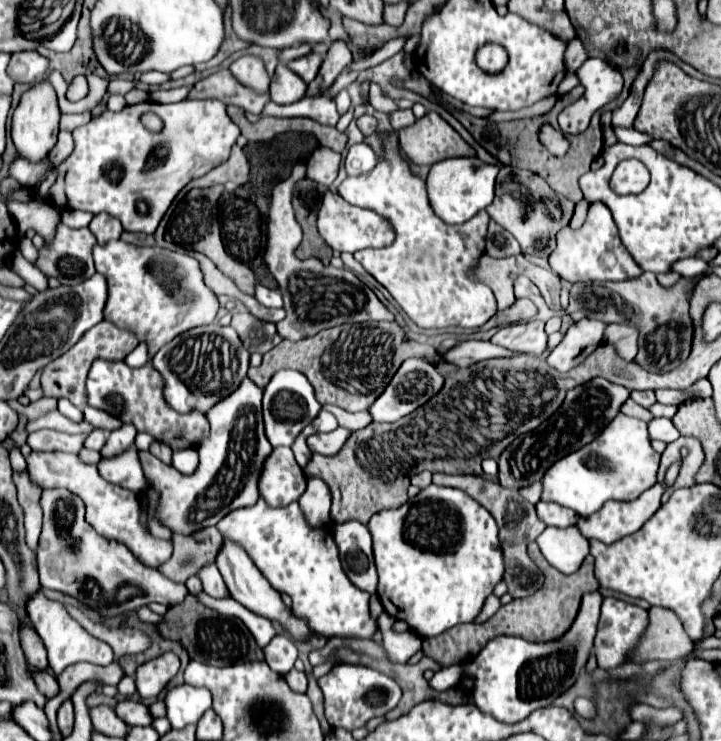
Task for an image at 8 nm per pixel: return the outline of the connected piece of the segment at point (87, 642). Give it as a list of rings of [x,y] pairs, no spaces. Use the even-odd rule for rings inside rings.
[[[35,592],[27,600],[27,614],[29,614],[39,638],[43,640],[43,644],[47,648],[49,666],[55,672],[55,676],[59,676],[67,666],[71,666],[75,662],[93,662],[99,666],[107,666],[113,662],[113,650],[109,650],[109,646],[105,642],[93,638],[83,626],[73,622],[73,618],[69,618],[69,614],[65,614],[65,608],[59,602],[47,600],[41,592]]]

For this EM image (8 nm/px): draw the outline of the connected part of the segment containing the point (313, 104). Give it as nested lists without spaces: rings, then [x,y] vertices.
[[[305,96],[303,100],[289,104],[289,106],[279,106],[275,102],[269,102],[263,108],[261,116],[277,116],[277,118],[291,118],[291,116],[305,116],[311,120],[317,120],[321,124],[329,124],[335,126],[341,118],[341,114],[337,112],[335,100],[329,96],[323,98],[309,98]]]

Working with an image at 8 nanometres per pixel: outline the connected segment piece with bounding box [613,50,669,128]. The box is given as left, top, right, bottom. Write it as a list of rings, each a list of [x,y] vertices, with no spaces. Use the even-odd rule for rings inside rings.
[[[655,50],[655,52],[649,54],[649,58],[645,60],[645,66],[643,66],[639,78],[633,82],[633,90],[631,90],[629,98],[625,100],[625,106],[621,106],[621,108],[617,108],[617,110],[613,112],[613,128],[633,128],[633,122],[635,122],[635,118],[637,118],[639,106],[641,106],[641,100],[643,100],[643,92],[645,92],[647,84],[651,82],[653,74],[655,74],[653,68],[657,66],[657,64],[655,64],[655,58],[657,58],[659,54],[669,54],[669,52],[665,52],[665,50]]]

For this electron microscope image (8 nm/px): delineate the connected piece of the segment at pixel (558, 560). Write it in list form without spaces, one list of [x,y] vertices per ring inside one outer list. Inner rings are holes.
[[[577,526],[571,528],[547,528],[537,544],[543,556],[565,574],[573,574],[579,570],[585,554],[589,554],[589,540],[579,532]]]

